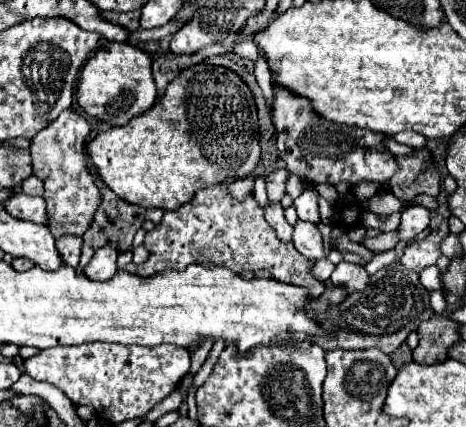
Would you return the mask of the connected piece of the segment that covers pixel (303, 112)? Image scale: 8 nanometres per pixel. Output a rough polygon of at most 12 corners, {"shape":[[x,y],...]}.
{"shape":[[273,85],[271,121],[287,171],[311,183],[397,171],[387,135],[321,119]]}

